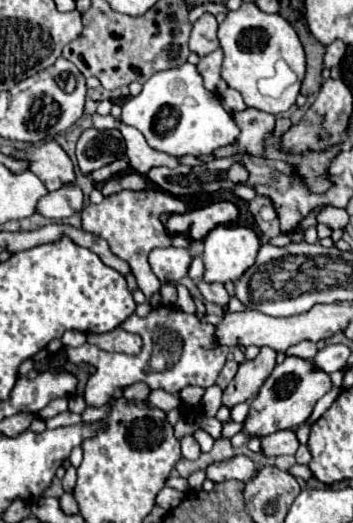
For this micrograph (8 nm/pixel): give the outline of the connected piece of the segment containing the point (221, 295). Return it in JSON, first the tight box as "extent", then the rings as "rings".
{"extent":[198,281,230,307],"rings":[[[198,281],[198,289],[200,289],[200,293],[206,301],[216,303],[220,307],[228,307],[230,295],[228,295],[228,291],[222,283],[202,283],[202,281]]]}

